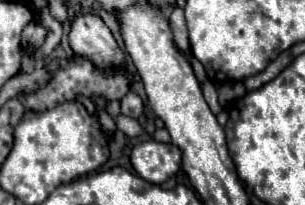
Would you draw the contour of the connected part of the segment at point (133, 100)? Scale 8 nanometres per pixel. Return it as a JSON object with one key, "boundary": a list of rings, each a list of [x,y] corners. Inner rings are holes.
{"boundary":[[[129,92],[121,100],[121,114],[131,116],[131,118],[139,118],[143,114],[143,100],[135,92]]]}

